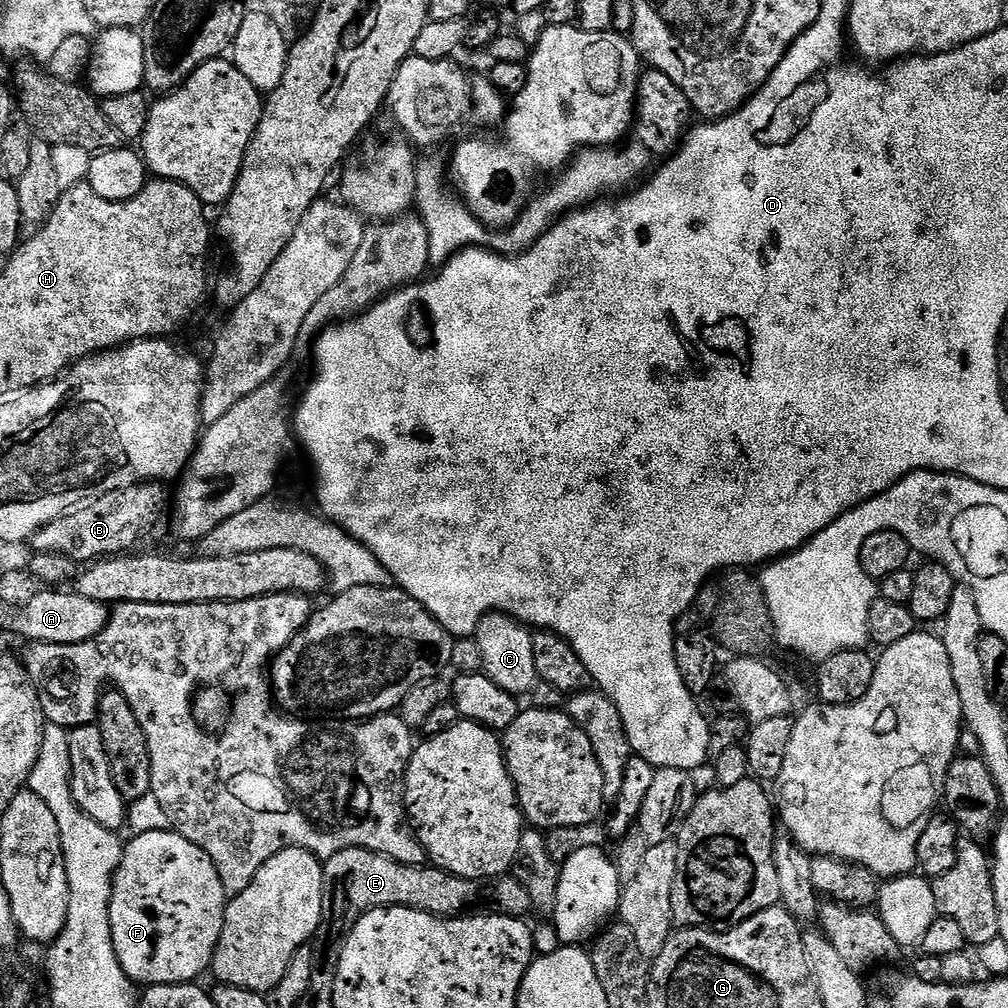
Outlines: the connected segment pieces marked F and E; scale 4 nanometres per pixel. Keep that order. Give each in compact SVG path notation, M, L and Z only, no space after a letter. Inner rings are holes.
M175 830L132 836L112 880L110 930L118 962L137 986L190 984L200 976L200 932L219 934L226 893L209 856Z
M368 848L342 850L327 857L322 864L322 896L327 911L336 915L338 923L351 926L357 916L375 908L392 908L395 904L445 918L459 917L465 910L471 909L468 907L475 902L481 888L477 881L452 876L435 866L424 867L423 863L403 864Z

